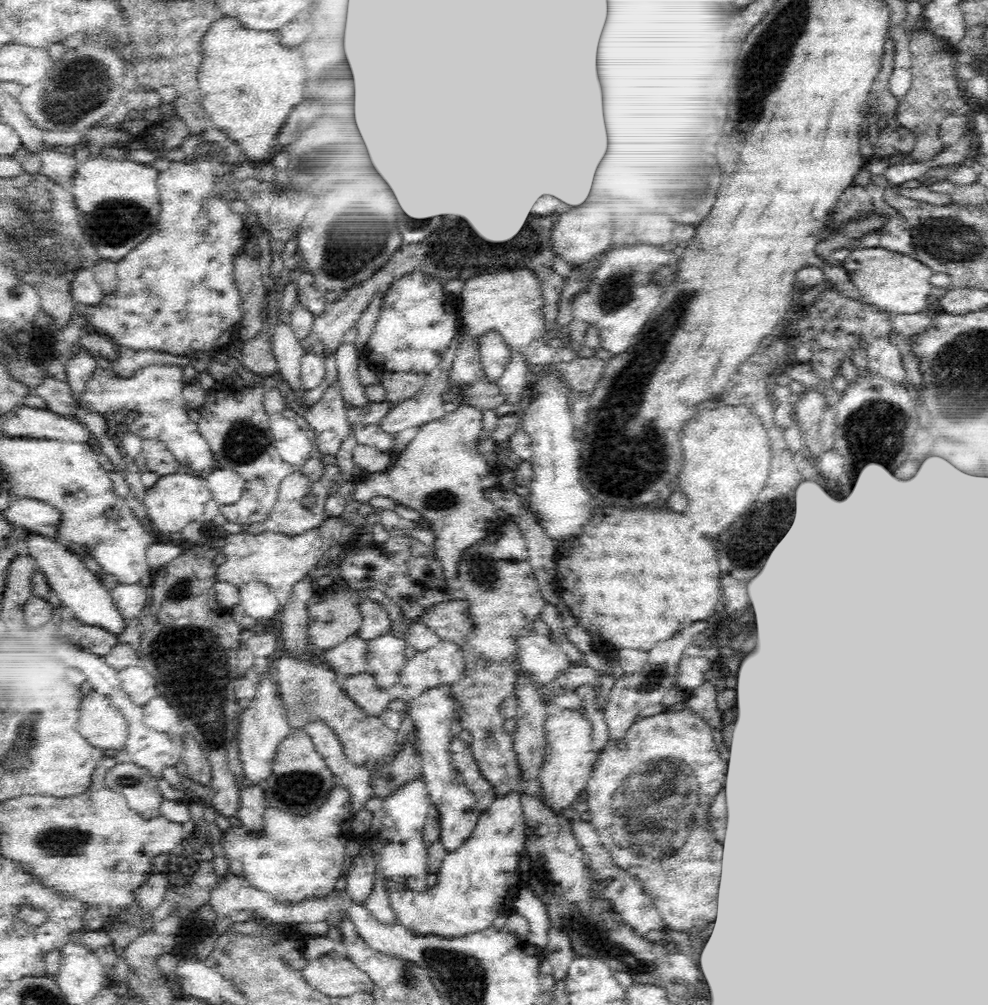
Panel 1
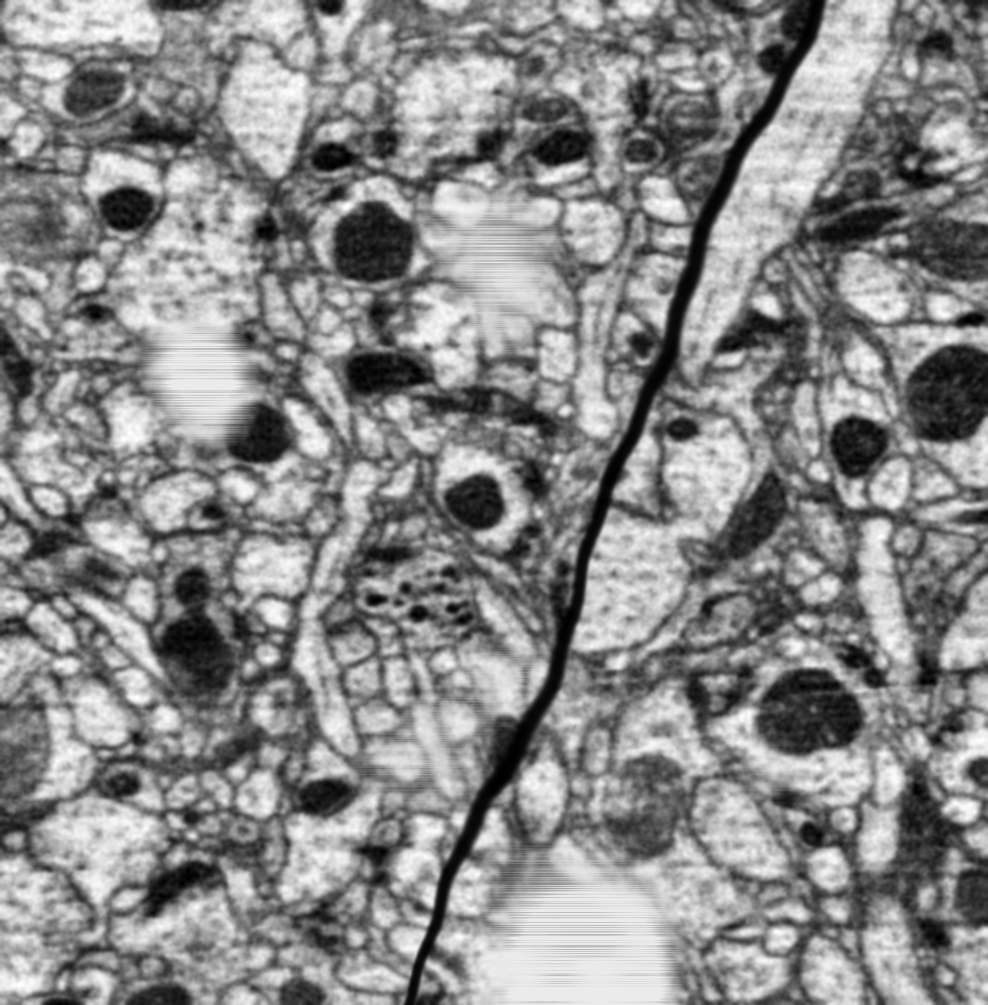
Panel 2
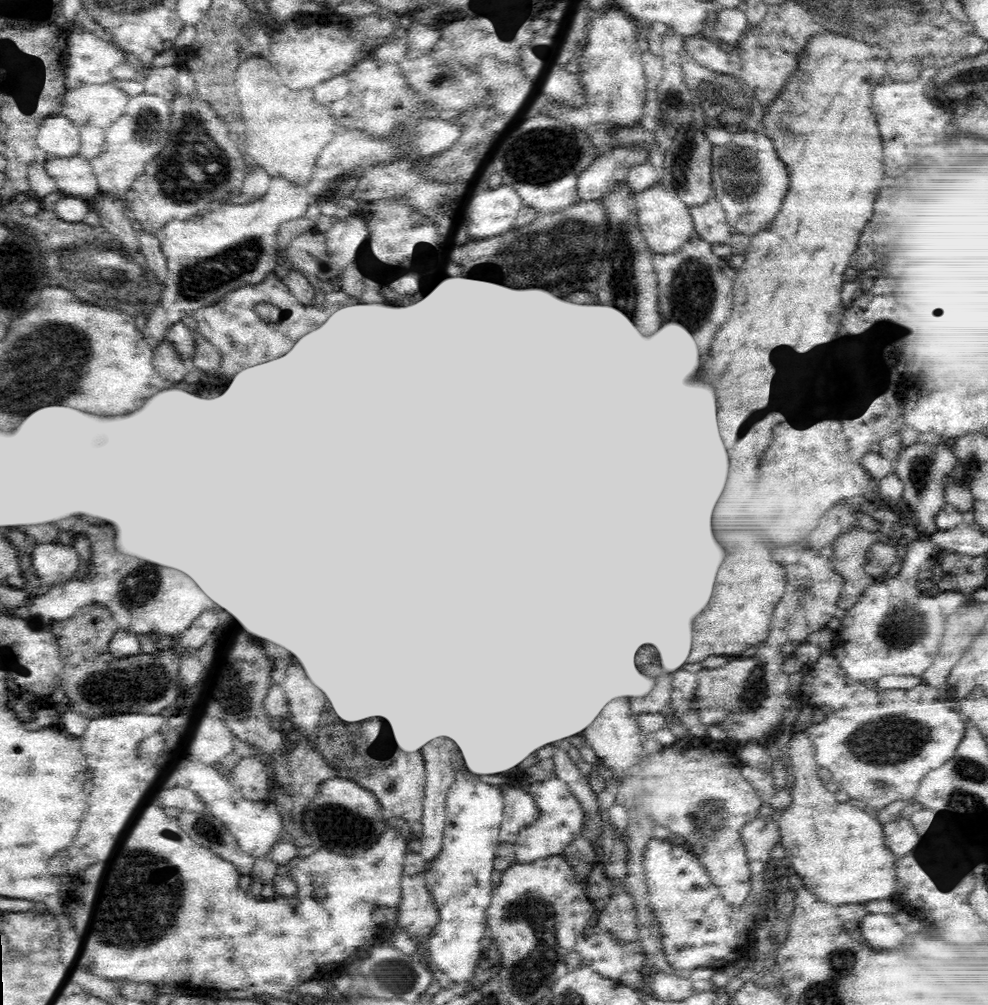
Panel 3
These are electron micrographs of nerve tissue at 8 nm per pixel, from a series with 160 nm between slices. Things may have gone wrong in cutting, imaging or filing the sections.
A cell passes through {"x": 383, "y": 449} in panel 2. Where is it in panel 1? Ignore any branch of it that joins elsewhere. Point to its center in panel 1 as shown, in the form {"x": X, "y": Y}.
{"x": 328, "y": 419}

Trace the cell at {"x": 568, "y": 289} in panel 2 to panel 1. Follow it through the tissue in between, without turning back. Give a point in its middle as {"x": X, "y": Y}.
{"x": 510, "y": 300}

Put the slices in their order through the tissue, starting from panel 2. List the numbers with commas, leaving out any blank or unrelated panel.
2, 1, 3

